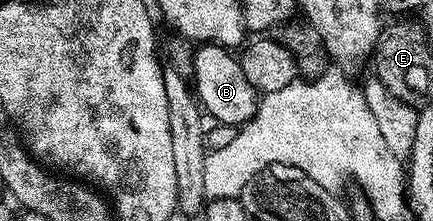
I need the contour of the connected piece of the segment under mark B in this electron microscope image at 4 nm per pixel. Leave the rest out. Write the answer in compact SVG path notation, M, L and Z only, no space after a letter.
M207 41L196 47L199 48L195 51L195 60L191 67L195 70L193 90L199 106L206 114L214 117L216 124L238 129L243 124L250 123L257 113L261 96L253 89L253 85L249 85L238 58L233 57L228 48L221 47L218 43Z

